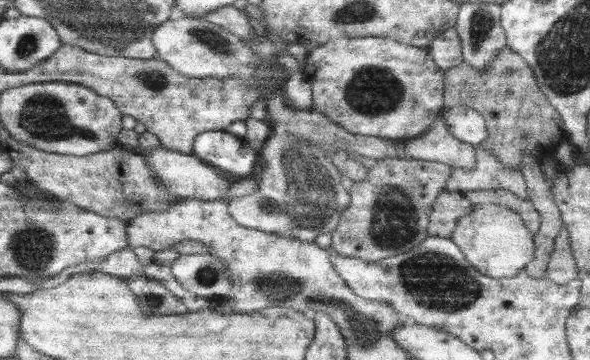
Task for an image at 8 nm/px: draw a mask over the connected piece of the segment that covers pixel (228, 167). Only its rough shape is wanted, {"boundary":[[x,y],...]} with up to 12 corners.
{"boundary":[[225,130],[196,136],[193,153],[232,181],[252,177],[257,150]]}

